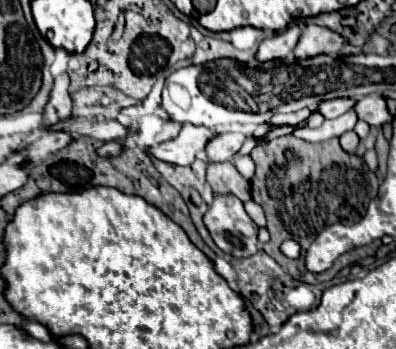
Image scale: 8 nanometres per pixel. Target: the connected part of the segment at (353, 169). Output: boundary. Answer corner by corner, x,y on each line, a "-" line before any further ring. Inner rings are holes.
294,135
278,137
268,145
254,147
252,159
256,163
256,175
252,177
252,199
264,209
268,219
270,241
262,249
272,255
288,273
304,283
330,281
330,273
312,273
304,265
304,253
316,239
316,235
330,223
352,225
358,223
368,209
370,199
378,195
378,177
368,169
362,157
346,153
338,139
322,143
308,143
-
284,239
296,239
302,245
300,259
292,261
282,255
280,243

